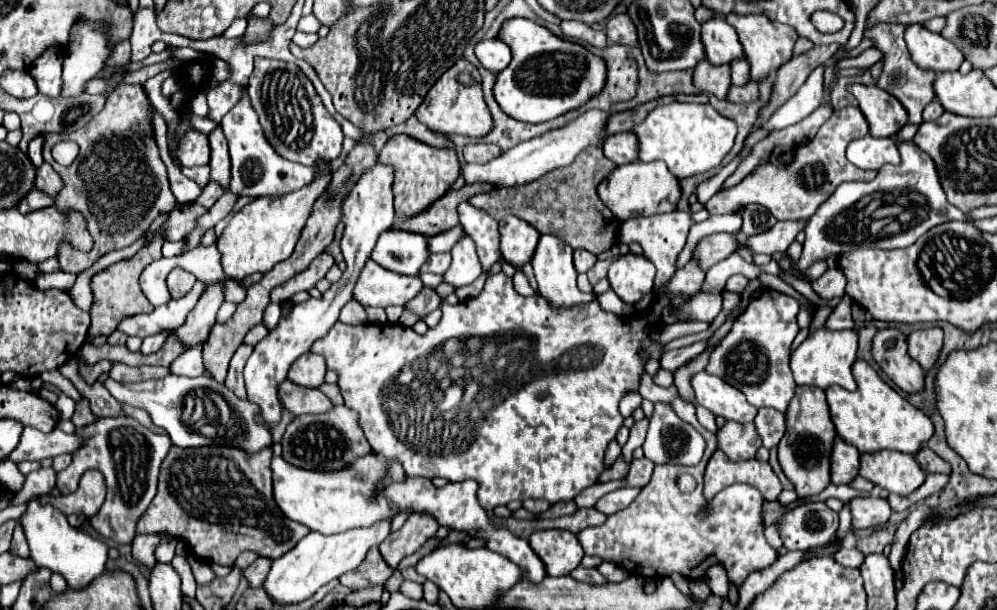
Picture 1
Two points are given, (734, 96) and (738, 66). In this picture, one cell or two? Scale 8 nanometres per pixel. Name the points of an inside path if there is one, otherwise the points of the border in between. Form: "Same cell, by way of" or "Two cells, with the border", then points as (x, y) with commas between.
Two cells, with the border (732, 85), (742, 86), (743, 84), (746, 84), (748, 81), (751, 80)

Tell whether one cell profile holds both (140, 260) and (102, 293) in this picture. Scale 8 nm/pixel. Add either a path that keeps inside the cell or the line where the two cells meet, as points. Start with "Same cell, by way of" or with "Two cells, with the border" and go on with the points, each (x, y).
Same cell, by way of (124, 282)

